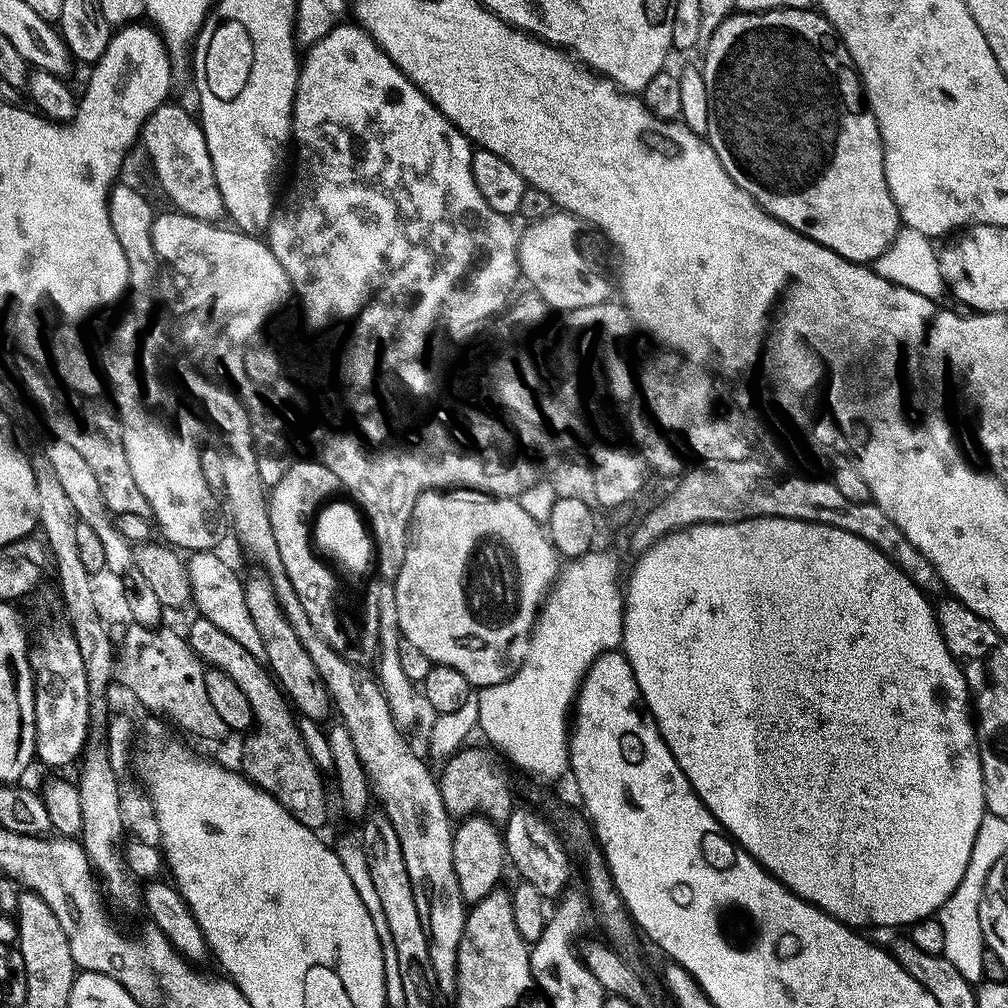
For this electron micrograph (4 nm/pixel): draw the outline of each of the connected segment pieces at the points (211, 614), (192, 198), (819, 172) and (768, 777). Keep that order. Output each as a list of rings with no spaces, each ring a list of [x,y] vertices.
[[[216,552],[193,553],[186,565],[191,582],[193,605],[199,610],[197,613],[203,619],[214,623],[218,630],[241,643],[260,663],[267,663],[266,646],[263,645],[261,635],[255,629],[254,618],[247,609],[245,581],[240,580],[237,572]]]
[[[175,102],[165,104],[145,124],[142,148],[143,144],[152,159],[152,168],[156,171],[159,184],[164,187],[165,194],[178,212],[213,224],[219,223],[227,215],[214,174],[214,162],[204,141],[204,129],[193,113],[191,116]]]
[[[816,10],[733,14],[718,27],[703,56],[702,71],[712,111],[706,139],[712,145],[714,154],[718,154],[726,174],[730,174],[730,178],[734,178],[734,182],[738,182],[738,186],[746,190],[746,194],[750,194],[750,198],[754,198],[754,202],[762,206],[762,210],[766,210],[766,214],[790,226],[790,230],[826,246],[826,250],[834,250],[834,254],[846,258],[852,264],[875,265],[876,260],[882,258],[882,254],[886,254],[886,250],[890,250],[890,246],[896,241],[902,223],[898,206],[887,186],[882,134],[878,130],[878,122],[866,103],[864,85],[860,82],[860,74],[852,63],[848,47],[842,43],[832,23]]]
[[[777,516],[747,520],[737,524],[699,524],[681,532],[672,532],[666,538],[659,540],[650,551],[643,553],[639,559],[632,577],[629,580],[627,577],[626,580],[625,636],[622,651],[628,657],[630,666],[638,678],[638,686],[644,695],[644,705],[654,718],[666,746],[670,746],[670,754],[674,754],[690,786],[694,786],[698,798],[710,810],[710,814],[714,814],[714,818],[724,827],[724,831],[740,847],[745,848],[768,873],[778,878],[778,882],[786,885],[798,898],[810,902],[816,908],[822,909],[827,916],[834,917],[835,920],[850,928],[865,930],[864,928],[905,927],[904,929],[907,929],[920,920],[933,919],[939,913],[940,907],[952,897],[954,890],[958,890],[959,884],[962,883],[962,877],[966,875],[966,866],[970,866],[970,854],[974,854],[974,842],[978,839],[978,829],[982,826],[982,818],[988,812],[984,793],[984,767],[980,757],[980,740],[976,736],[974,708],[970,703],[968,683],[964,677],[964,671],[960,669],[960,664],[946,646],[940,623],[936,620],[936,608],[933,601],[921,588],[914,586],[912,579],[890,558],[886,558],[882,550],[870,546],[870,542],[846,530],[838,530],[834,526],[811,524],[801,520],[783,520]]]

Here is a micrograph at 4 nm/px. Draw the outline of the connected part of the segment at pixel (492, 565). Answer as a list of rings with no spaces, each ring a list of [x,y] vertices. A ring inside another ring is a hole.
[[[437,490],[424,492],[418,498],[416,509],[412,515],[412,527],[408,534],[408,549],[406,562],[402,566],[402,574],[394,582],[398,598],[398,618],[403,639],[414,642],[433,665],[441,668],[453,668],[472,684],[473,689],[481,690],[499,683],[505,683],[518,674],[519,668],[526,662],[527,651],[530,650],[532,632],[540,617],[541,609],[548,600],[550,591],[554,588],[557,576],[562,567],[562,557],[552,545],[552,537],[548,535],[545,525],[539,524],[522,510],[519,499],[497,498],[488,496],[485,492],[475,490]]]

